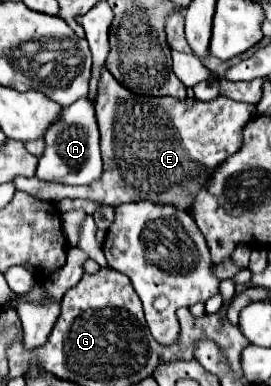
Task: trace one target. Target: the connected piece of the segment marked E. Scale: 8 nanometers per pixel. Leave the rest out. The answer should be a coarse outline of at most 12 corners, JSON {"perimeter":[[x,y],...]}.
{"perimeter":[[103,69],[103,173],[43,201],[189,211],[255,107],[135,95]]}

